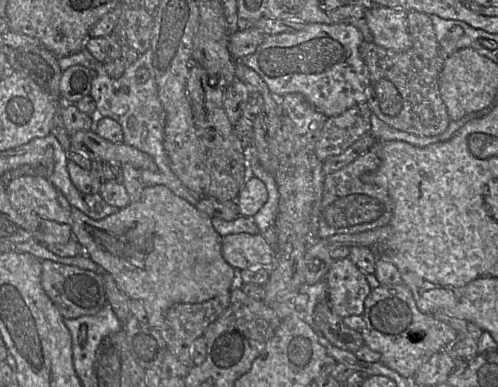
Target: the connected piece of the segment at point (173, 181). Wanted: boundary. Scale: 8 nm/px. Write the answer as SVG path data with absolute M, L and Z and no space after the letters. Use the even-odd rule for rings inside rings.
M86 48L70 56L57 57L57 62L62 71L74 65L89 68L93 76L90 96L95 101L97 116L115 120L122 128L123 143L137 148L153 158L158 167L157 171L139 170L144 186L163 185L173 190L177 187L184 187L171 171L163 145L165 112L158 98L150 49L144 54L140 54L135 62L127 65L123 75L118 79L109 77L103 63L97 61ZM139 68L147 68L150 73L149 79L143 83L138 82L136 78L136 72Z

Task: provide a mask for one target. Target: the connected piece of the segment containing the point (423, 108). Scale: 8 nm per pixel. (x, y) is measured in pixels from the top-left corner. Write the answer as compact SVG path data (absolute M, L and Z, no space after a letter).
M453 26L444 39L438 42L438 53L433 59L422 58L412 48L396 51L379 46L374 42L363 41L359 47L359 52L370 73L367 103L372 113L390 127L400 131L426 137L442 134L447 129L450 119L439 93L439 74L445 60L454 53L453 47L463 36L463 33L464 31L461 27Z

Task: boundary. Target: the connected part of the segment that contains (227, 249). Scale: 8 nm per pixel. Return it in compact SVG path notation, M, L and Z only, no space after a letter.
M238 233L222 237L222 256L237 270L270 268L275 263L275 251L261 233Z

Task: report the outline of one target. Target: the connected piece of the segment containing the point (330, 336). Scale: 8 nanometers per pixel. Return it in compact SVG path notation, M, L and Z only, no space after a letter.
M327 298L316 305L314 320L326 339L340 349L355 353L365 343L360 331L347 327L332 311Z

